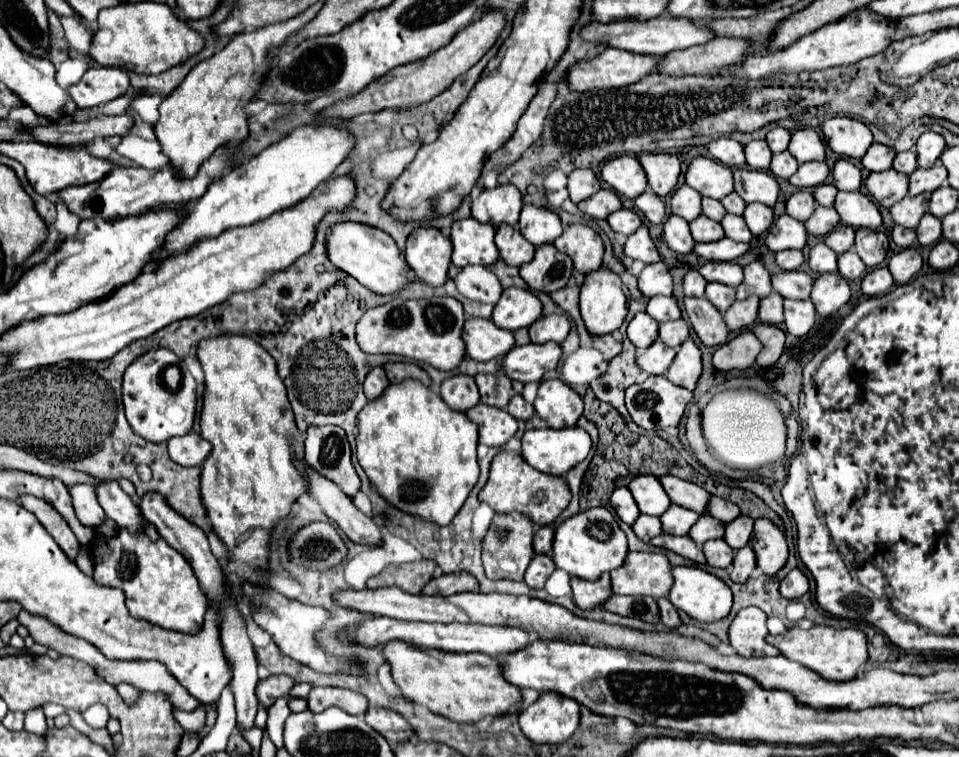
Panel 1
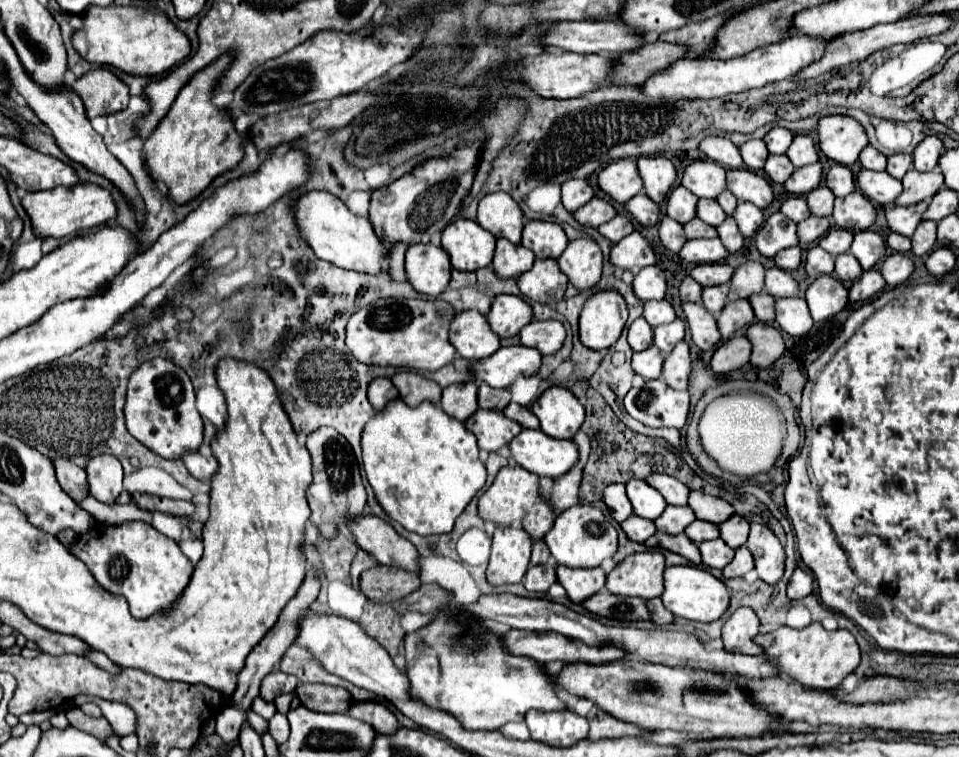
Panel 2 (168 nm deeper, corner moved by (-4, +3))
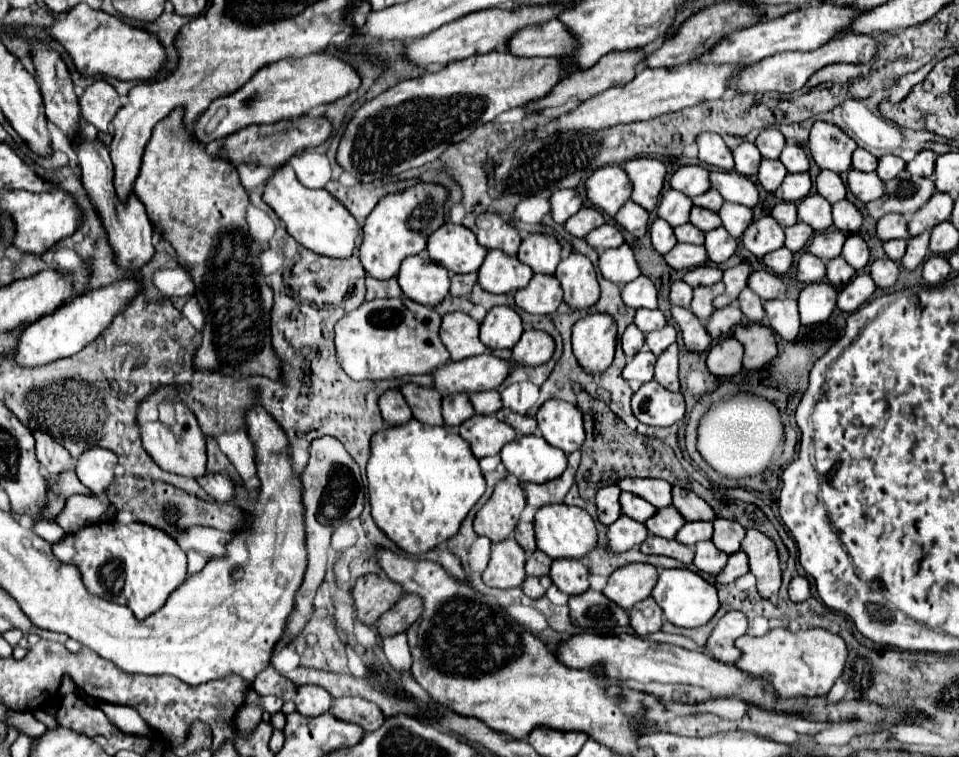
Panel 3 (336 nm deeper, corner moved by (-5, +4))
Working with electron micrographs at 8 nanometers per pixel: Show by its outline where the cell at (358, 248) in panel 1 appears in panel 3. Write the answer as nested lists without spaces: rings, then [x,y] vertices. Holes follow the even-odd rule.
[[[284,164],[274,172],[274,176],[266,184],[264,202],[274,208],[278,218],[284,222],[288,234],[304,248],[330,258],[350,258],[358,250],[362,226],[356,222],[356,218],[328,190],[312,190],[302,186],[292,166]]]

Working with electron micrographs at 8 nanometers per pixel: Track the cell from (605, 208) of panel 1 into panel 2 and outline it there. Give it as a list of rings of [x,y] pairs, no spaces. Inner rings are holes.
[[[593,197],[589,203],[585,203],[581,209],[577,209],[573,213],[575,221],[585,227],[599,227],[599,225],[611,221],[615,215],[617,215],[617,211],[611,207],[611,203],[607,203],[601,197]]]

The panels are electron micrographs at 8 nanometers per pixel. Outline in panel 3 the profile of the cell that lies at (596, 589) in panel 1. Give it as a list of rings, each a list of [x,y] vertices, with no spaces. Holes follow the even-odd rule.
[[[568,558],[554,560],[550,578],[560,588],[560,592],[564,592],[568,596],[582,594],[590,588],[590,582],[588,582],[590,570],[580,560],[568,560]]]

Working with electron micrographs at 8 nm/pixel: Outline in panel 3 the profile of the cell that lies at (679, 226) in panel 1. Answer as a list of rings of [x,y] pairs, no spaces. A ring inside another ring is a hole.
[[[656,218],[650,226],[650,236],[652,236],[652,246],[660,252],[660,254],[668,254],[674,246],[676,246],[676,236],[674,236],[674,230],[672,226],[662,220],[662,218]]]

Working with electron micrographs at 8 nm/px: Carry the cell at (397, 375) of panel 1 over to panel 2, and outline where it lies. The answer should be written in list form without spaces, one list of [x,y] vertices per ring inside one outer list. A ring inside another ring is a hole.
[[[401,371],[393,375],[391,381],[409,407],[417,407],[421,401],[431,401],[433,405],[439,405],[441,401],[441,387],[435,381],[429,381],[413,371]]]

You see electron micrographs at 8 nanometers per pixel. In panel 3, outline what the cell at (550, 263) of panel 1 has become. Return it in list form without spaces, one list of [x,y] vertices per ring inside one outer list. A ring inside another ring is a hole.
[[[534,274],[526,288],[516,290],[514,300],[530,314],[554,314],[562,302],[562,286],[554,274]]]

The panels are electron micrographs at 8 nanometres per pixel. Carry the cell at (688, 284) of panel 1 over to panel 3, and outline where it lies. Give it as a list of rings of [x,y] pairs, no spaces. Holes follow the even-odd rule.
[[[684,280],[674,282],[672,288],[670,288],[670,300],[672,300],[674,306],[688,308],[690,306],[690,300],[692,300],[692,288]]]

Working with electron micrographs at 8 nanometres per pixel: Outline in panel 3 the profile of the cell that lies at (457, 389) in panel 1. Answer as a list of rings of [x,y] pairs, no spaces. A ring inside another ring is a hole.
[[[456,392],[456,394],[444,396],[442,398],[442,416],[444,416],[446,426],[458,426],[464,420],[468,420],[470,416],[474,416],[474,408],[472,408],[468,394]]]

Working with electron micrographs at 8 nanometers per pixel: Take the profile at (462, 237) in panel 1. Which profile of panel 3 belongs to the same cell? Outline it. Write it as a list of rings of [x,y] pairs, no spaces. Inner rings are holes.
[[[446,222],[428,240],[430,260],[442,264],[448,272],[478,272],[486,254],[488,248],[478,244],[476,234],[462,224]]]

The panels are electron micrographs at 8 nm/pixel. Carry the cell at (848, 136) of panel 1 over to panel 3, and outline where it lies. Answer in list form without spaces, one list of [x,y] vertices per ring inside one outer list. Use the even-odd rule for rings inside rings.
[[[816,120],[808,140],[810,156],[820,168],[832,172],[846,172],[852,164],[852,152],[858,148],[856,142],[836,124]]]

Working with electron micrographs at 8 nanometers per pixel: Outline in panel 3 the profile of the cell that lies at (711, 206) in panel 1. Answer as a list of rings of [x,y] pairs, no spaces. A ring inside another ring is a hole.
[[[700,206],[692,208],[690,222],[696,224],[696,228],[702,228],[702,232],[710,232],[710,230],[722,226],[722,220],[716,212],[710,212],[708,208],[700,208]]]

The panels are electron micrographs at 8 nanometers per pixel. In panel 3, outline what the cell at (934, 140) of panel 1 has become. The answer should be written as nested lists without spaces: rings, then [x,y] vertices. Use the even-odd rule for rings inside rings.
[[[922,150],[916,154],[916,158],[910,164],[906,164],[906,170],[918,176],[932,176],[934,164],[936,164],[936,154],[932,150]]]

